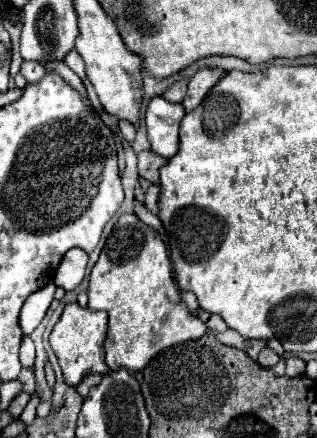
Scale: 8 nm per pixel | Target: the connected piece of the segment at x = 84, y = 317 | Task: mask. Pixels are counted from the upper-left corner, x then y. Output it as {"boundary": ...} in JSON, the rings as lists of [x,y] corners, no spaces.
{"boundary":[[[71,302],[65,306],[59,322],[55,324],[49,336],[49,344],[59,360],[63,378],[69,386],[77,386],[89,374],[107,372],[105,352],[103,352],[105,332],[107,332],[107,312],[93,312],[89,308],[81,308],[77,302]]]}

